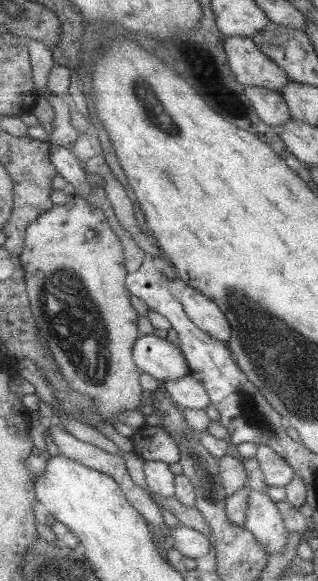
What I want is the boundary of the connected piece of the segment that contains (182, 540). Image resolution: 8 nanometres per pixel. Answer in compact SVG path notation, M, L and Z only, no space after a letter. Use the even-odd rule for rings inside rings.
M178 523L171 528L169 546L174 547L180 554L197 560L209 553L211 541L201 532Z

